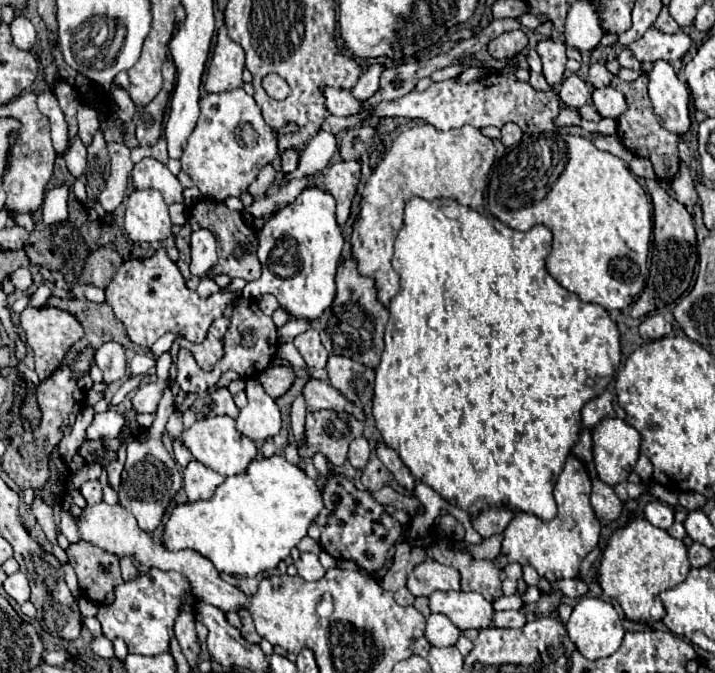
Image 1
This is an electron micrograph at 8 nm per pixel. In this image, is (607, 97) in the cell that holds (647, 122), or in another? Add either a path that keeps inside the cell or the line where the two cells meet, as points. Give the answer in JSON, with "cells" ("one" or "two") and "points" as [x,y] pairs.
{"cells":"two","points":[[610,86],[623,93],[627,100],[627,112],[617,120]]}

